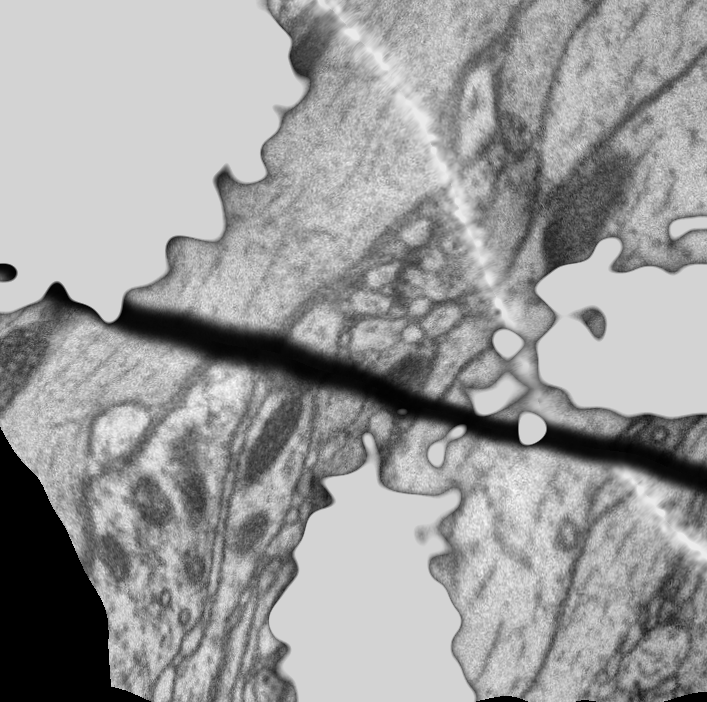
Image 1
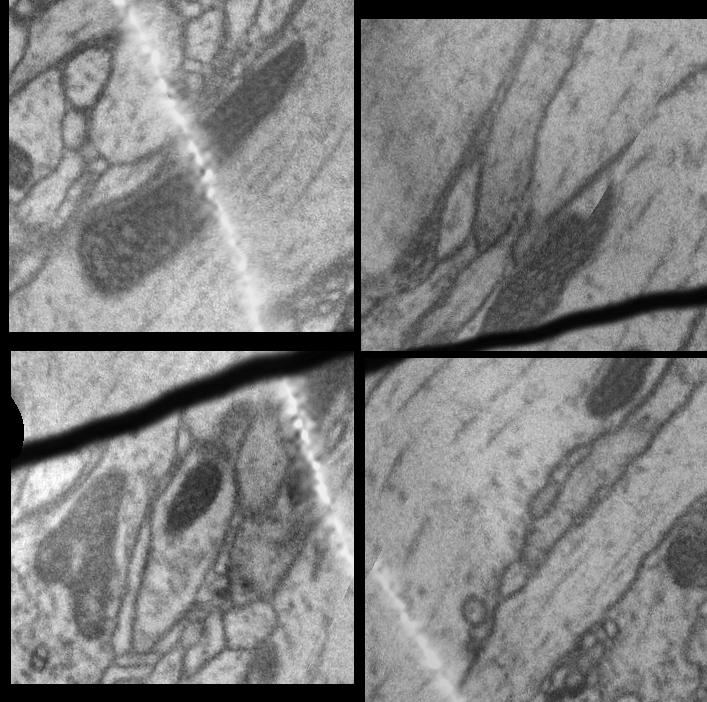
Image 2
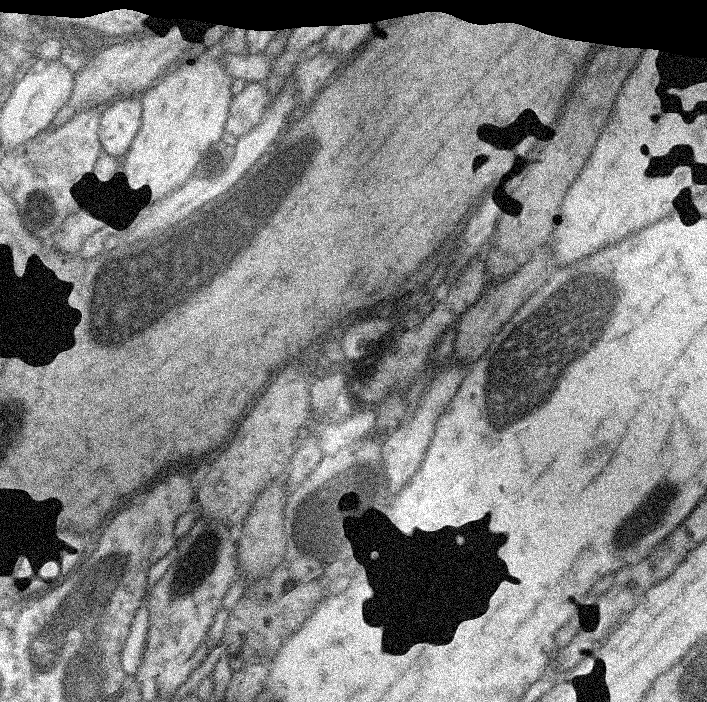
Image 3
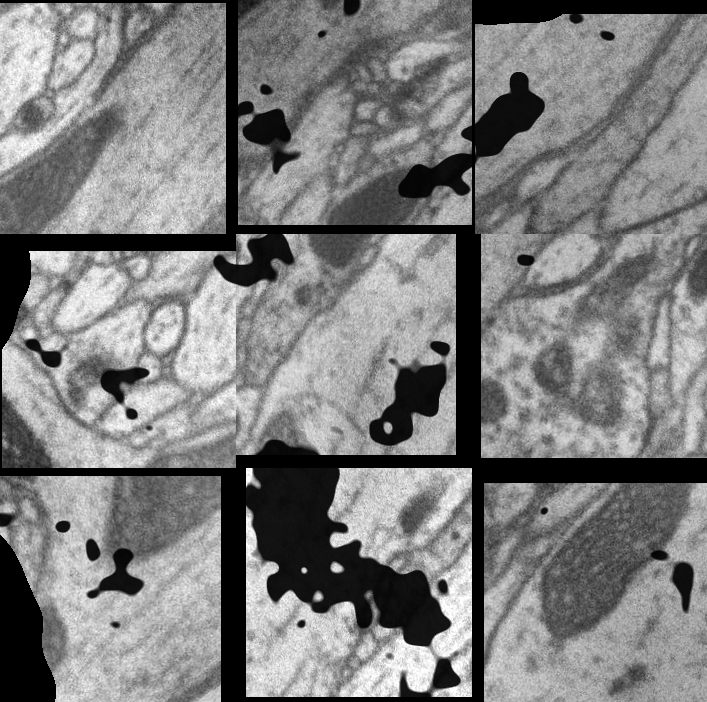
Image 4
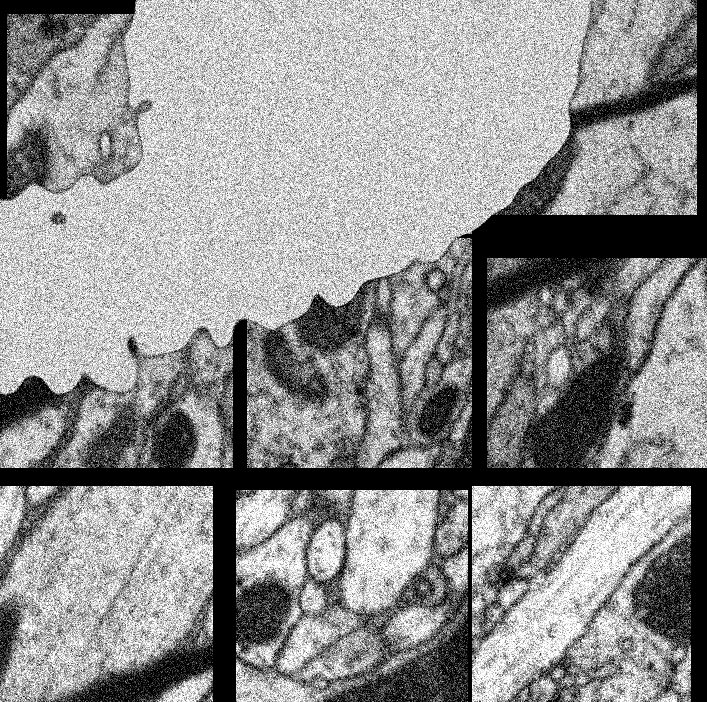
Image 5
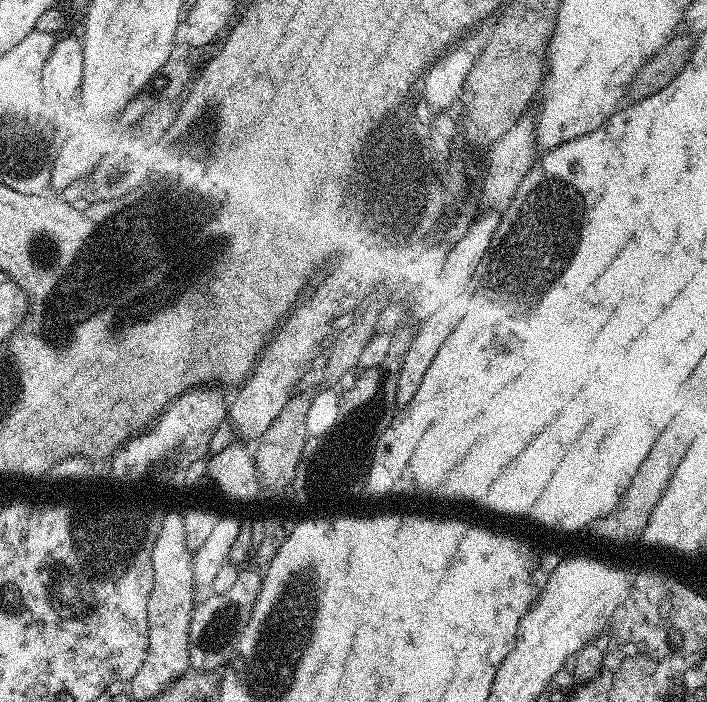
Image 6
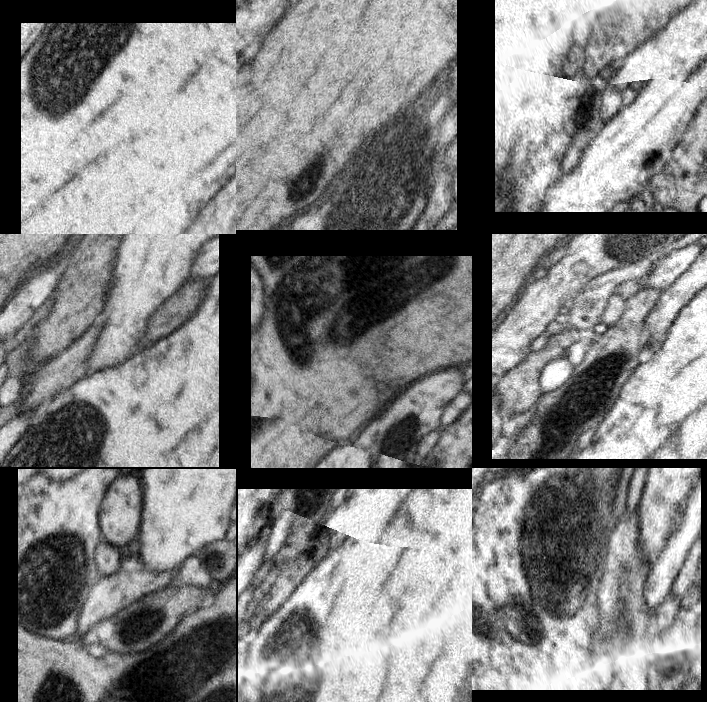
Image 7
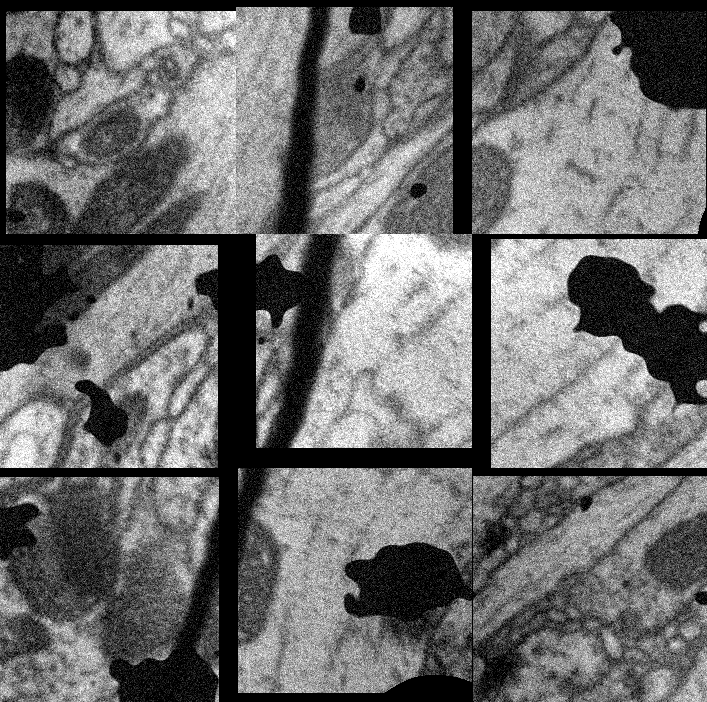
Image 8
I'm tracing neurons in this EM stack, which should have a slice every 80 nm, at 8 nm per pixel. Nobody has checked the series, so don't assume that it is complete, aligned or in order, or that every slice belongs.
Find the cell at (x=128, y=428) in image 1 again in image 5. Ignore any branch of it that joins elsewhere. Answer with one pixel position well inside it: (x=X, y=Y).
(x=35, y=431)

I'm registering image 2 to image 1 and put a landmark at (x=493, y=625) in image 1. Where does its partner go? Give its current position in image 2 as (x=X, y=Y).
(x=409, y=694)

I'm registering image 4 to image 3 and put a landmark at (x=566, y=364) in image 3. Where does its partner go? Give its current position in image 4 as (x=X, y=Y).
(x=632, y=570)

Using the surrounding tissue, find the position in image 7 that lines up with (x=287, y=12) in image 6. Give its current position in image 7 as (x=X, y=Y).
(x=299, y=41)

